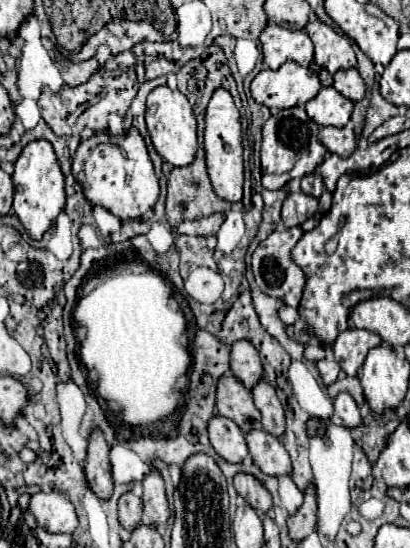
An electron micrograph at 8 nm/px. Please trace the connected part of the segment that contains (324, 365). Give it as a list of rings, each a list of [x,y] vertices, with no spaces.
[[[333,357],[321,359],[321,361],[317,363],[317,369],[319,369],[319,375],[321,375],[321,379],[323,379],[325,385],[335,383],[335,381],[337,381],[337,375],[339,375],[339,371],[341,371],[339,363],[335,363]]]

